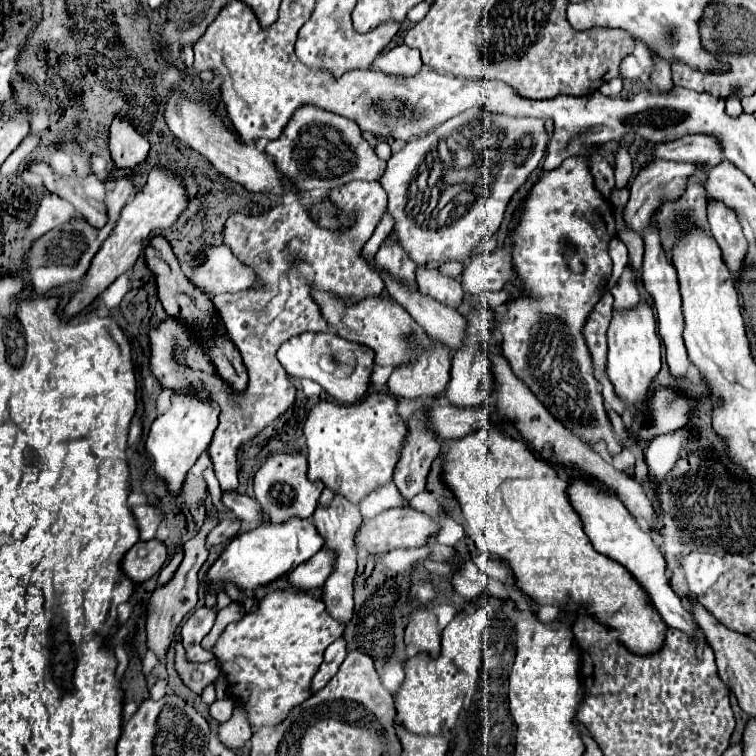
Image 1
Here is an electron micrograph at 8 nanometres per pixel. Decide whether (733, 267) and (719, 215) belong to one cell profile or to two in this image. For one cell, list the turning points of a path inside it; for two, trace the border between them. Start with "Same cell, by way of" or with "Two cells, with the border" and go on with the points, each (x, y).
Same cell, by way of (733, 264), (720, 240)

